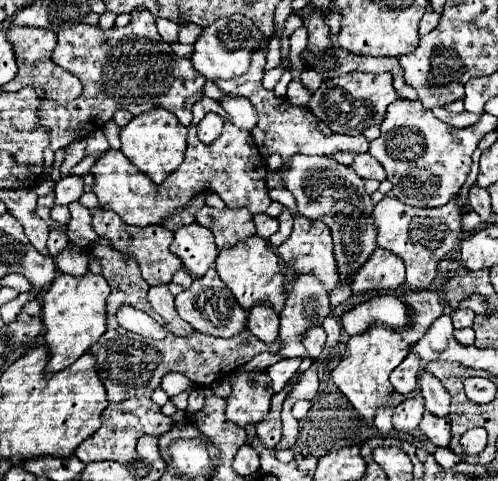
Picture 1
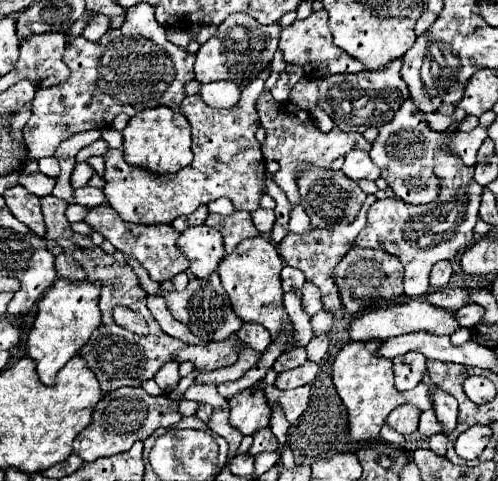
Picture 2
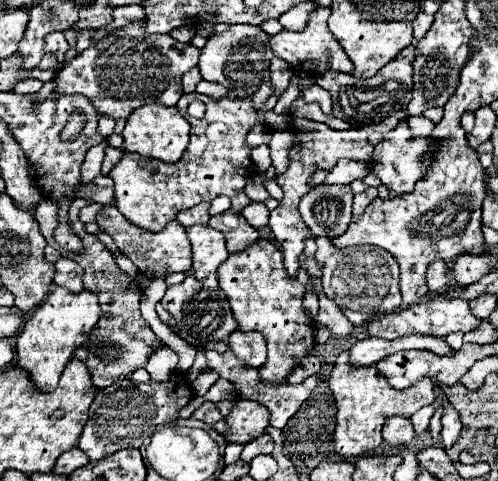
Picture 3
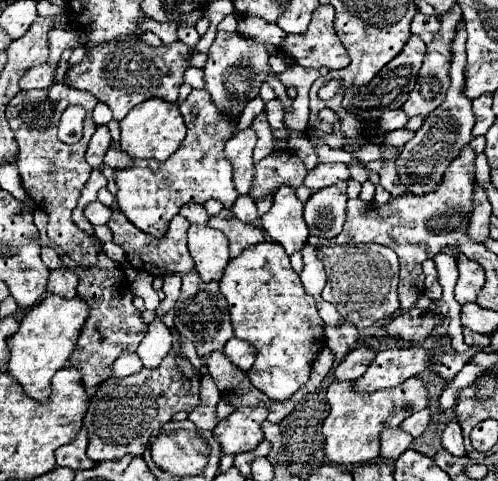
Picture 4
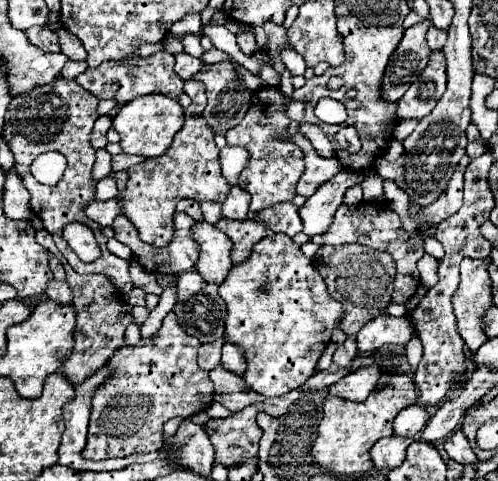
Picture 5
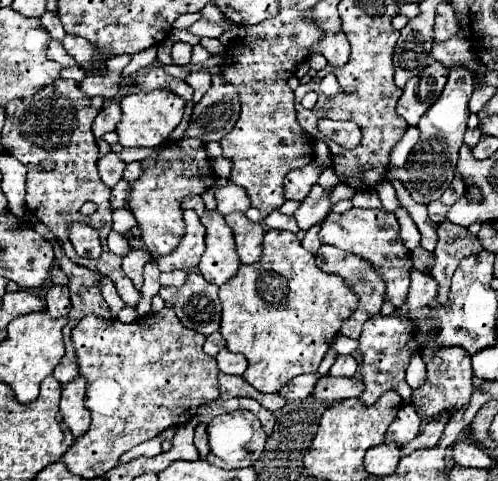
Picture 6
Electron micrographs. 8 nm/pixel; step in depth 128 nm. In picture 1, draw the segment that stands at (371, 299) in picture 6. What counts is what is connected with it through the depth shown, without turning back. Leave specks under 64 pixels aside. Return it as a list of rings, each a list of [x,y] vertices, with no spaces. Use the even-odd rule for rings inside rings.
[[[376,248],[372,256],[352,274],[352,294],[372,290],[396,290],[404,284],[404,262],[396,254]]]

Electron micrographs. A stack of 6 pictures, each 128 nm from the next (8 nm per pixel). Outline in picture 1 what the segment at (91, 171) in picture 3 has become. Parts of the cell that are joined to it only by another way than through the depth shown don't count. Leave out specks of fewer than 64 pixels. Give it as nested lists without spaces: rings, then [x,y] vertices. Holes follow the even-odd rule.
[[[64,176],[62,180],[58,180],[55,184],[55,204],[56,205],[69,205],[70,202],[78,200],[84,192],[84,180],[82,176]]]

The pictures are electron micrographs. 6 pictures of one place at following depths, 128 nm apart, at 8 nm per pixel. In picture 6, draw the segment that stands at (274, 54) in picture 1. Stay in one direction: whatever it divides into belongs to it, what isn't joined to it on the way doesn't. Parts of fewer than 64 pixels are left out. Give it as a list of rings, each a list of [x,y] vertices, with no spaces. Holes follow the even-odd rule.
[[[202,68],[202,70],[190,72],[186,76],[186,82],[194,88],[194,102],[198,102],[208,92],[208,88],[212,86],[212,74],[206,68]],[[176,140],[168,142],[162,154],[142,160],[144,174],[130,184],[128,208],[132,210],[140,230],[142,242],[146,244],[152,258],[166,256],[180,244],[184,236],[184,220],[180,202],[190,194],[200,194],[202,186],[214,186],[214,172],[210,172],[208,154],[200,140]]]

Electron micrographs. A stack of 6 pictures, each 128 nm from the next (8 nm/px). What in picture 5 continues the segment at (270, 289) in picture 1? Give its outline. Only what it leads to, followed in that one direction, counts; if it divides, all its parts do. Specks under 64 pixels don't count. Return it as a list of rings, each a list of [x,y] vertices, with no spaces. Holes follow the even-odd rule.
[[[282,232],[264,236],[254,246],[252,256],[232,268],[220,286],[220,296],[228,306],[224,336],[230,344],[242,348],[248,360],[242,378],[254,392],[272,398],[298,388],[316,372],[332,330],[344,316],[344,306],[328,296],[312,260]]]

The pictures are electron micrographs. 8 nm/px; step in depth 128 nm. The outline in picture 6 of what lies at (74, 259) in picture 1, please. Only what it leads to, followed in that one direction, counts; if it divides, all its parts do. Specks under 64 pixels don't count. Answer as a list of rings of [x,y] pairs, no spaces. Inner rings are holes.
[[[52,286],[46,294],[46,310],[52,318],[62,318],[70,310],[70,292],[66,286]]]

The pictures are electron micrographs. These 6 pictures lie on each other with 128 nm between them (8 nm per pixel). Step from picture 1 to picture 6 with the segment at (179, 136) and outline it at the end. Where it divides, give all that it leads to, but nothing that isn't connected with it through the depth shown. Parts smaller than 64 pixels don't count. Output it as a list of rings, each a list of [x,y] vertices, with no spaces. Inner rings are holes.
[[[152,90],[152,92],[136,92],[128,94],[120,102],[122,106],[122,120],[116,126],[116,132],[120,136],[122,146],[160,146],[168,140],[168,136],[174,132],[174,128],[182,122],[184,106],[186,102],[180,96],[174,96],[174,92],[164,90]]]

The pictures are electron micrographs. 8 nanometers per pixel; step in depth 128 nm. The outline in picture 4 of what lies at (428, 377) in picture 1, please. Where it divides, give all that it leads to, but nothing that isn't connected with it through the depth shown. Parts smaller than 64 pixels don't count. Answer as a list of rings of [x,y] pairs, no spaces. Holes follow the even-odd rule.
[[[452,420],[444,428],[444,432],[442,432],[442,446],[444,446],[444,450],[448,450],[454,456],[466,456],[466,448],[464,448],[464,440],[462,440],[462,430],[460,430],[456,420]]]

